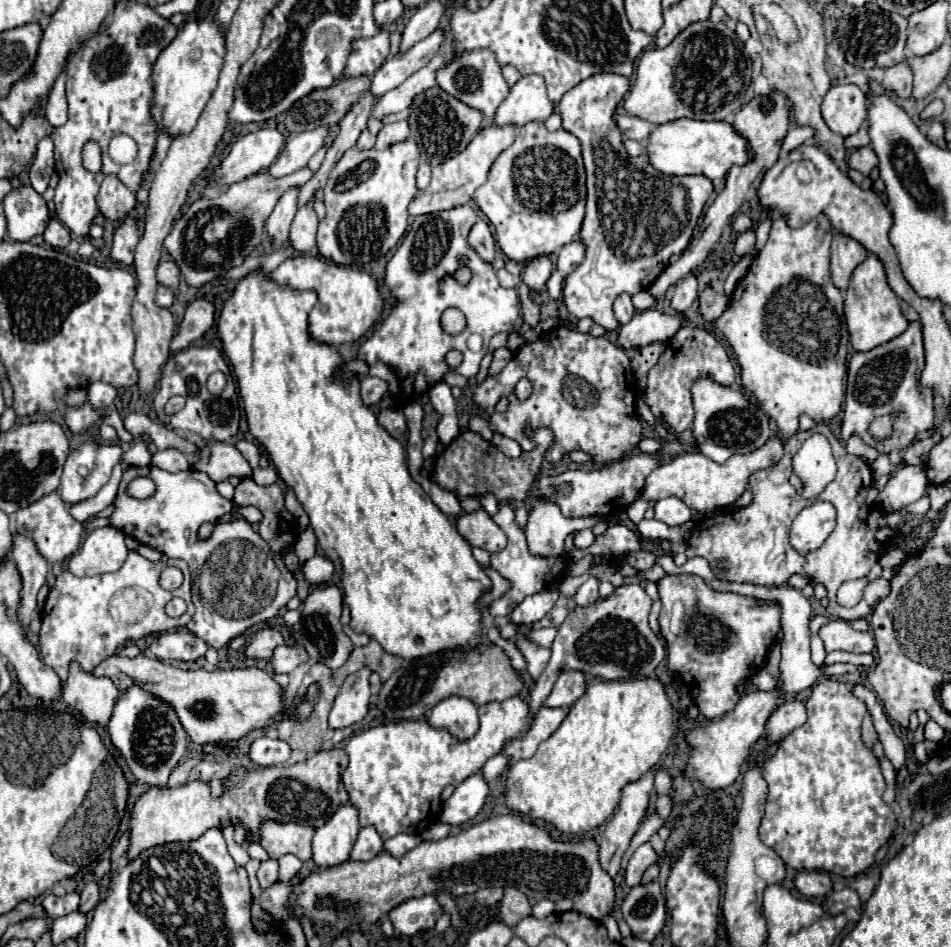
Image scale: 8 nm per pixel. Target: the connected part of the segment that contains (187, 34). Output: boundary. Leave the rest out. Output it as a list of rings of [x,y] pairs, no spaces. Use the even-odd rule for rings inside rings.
[[[194,17],[190,19],[176,39],[160,53],[158,61],[154,63],[152,81],[152,119],[158,127],[158,133],[168,133],[172,139],[180,135],[188,135],[198,117],[204,111],[206,101],[210,99],[212,91],[218,85],[218,73],[222,69],[224,57],[224,35],[218,31],[212,17]],[[194,47],[200,47],[200,57],[192,59]]]

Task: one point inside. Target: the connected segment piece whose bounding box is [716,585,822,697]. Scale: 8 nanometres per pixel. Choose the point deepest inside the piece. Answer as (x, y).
(798, 672)

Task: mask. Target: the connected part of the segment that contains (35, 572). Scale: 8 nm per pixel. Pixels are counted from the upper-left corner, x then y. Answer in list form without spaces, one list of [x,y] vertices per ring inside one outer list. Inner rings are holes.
[[[14,533],[14,547],[10,553],[10,559],[16,563],[20,577],[22,577],[22,589],[20,589],[20,607],[18,607],[18,623],[24,633],[28,633],[30,617],[36,609],[36,595],[46,583],[48,575],[48,563],[38,553],[32,539],[22,537]]]

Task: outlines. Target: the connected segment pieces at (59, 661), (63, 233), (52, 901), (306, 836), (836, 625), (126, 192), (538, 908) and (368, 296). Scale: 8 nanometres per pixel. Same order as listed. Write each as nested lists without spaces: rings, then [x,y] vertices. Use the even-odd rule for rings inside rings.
[[[128,551],[124,565],[114,573],[102,573],[94,577],[74,577],[64,571],[56,577],[42,611],[42,629],[38,635],[40,657],[52,667],[62,681],[68,679],[70,663],[78,663],[86,673],[120,651],[128,641],[138,641],[154,633],[166,633],[170,629],[186,627],[194,615],[190,597],[190,569],[186,561],[148,561],[138,551]],[[166,565],[176,565],[184,573],[184,583],[176,591],[164,591],[158,585],[160,571]],[[172,597],[182,597],[188,605],[186,613],[178,619],[166,615],[164,607]]]
[[[50,219],[48,227],[44,231],[44,241],[56,249],[64,249],[70,243],[70,231],[58,219]]]
[[[74,891],[74,893],[66,893],[64,897],[56,897],[52,893],[48,893],[42,901],[42,907],[46,909],[46,913],[52,917],[52,919],[58,919],[58,917],[64,917],[72,911],[76,911],[80,905],[80,895]]]
[[[266,819],[258,827],[258,843],[268,851],[272,859],[280,859],[286,853],[292,853],[300,861],[308,861],[308,847],[314,831],[316,829],[308,825]]]
[[[832,619],[828,625],[820,629],[820,639],[824,641],[826,653],[832,651],[850,651],[850,653],[872,653],[876,643],[872,633],[862,633],[852,629],[852,625],[844,619]]]
[[[106,175],[98,193],[98,205],[106,219],[120,221],[120,217],[126,217],[136,209],[138,201],[136,195],[116,175]]]
[[[542,899],[538,901],[532,908],[532,915],[538,919],[542,919],[551,915],[555,911],[555,905],[552,901]]]
[[[292,257],[278,265],[268,277],[280,287],[290,287],[296,291],[316,291],[318,303],[308,315],[308,331],[310,337],[318,343],[340,345],[358,341],[374,325],[382,311],[380,291],[376,287],[376,281],[368,273],[354,271],[326,259]]]

